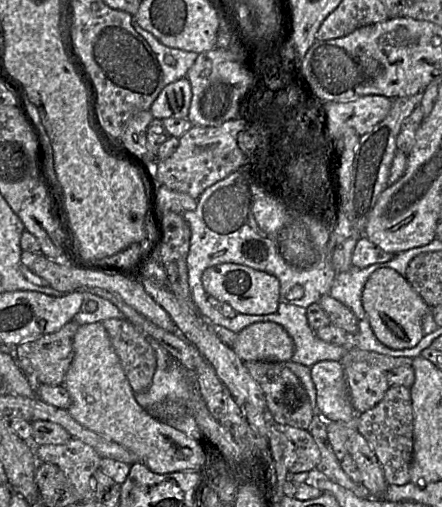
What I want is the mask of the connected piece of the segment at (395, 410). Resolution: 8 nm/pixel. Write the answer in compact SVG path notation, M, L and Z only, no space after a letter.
M390 386L376 406L358 415L357 431L372 447L388 485L402 486L410 482L414 451L414 412L409 388Z

